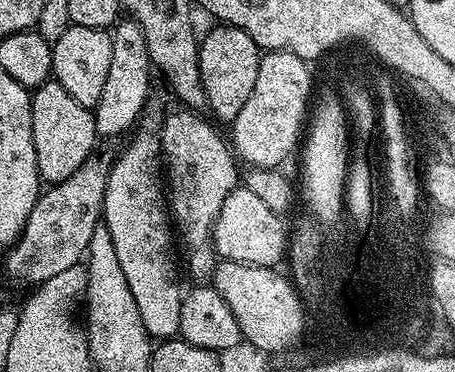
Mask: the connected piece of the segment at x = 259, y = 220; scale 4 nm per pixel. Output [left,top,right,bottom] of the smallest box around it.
[214,186,287,268]

